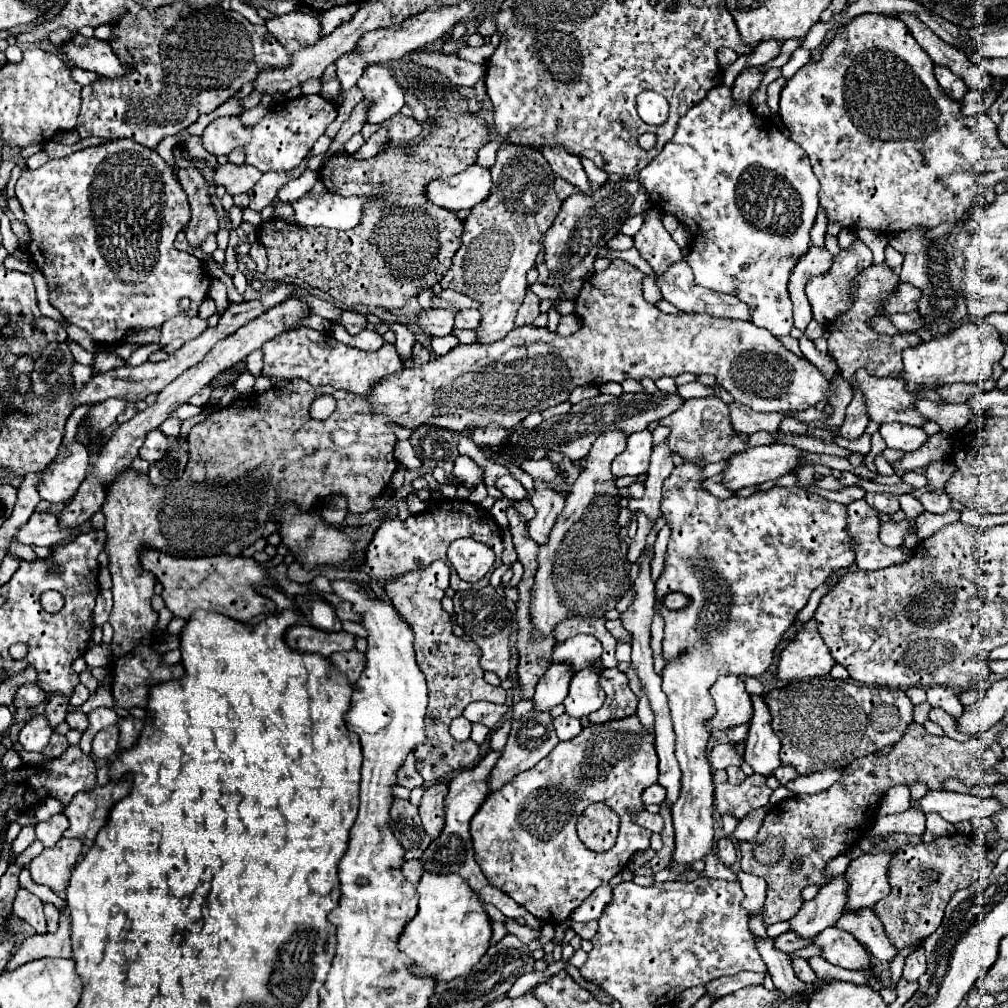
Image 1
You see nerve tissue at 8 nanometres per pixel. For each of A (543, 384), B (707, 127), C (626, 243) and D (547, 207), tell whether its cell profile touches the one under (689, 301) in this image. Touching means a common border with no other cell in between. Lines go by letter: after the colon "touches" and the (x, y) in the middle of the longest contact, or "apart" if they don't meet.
A: touches (715, 316)
B: touches (717, 290)
C: apart
D: apart

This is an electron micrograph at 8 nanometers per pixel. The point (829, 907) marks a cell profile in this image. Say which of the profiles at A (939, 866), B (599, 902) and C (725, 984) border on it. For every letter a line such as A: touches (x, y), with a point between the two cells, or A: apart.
A: apart
B: apart
C: apart

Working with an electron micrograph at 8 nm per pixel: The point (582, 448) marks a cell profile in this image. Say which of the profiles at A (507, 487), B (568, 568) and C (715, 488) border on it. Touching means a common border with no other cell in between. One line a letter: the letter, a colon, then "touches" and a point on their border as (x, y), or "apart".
A: touches (522, 486)
B: touches (601, 434)
C: apart

